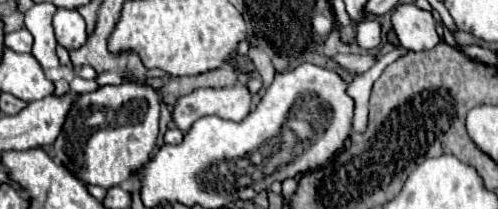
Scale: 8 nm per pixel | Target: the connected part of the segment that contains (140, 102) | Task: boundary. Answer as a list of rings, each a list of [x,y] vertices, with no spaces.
[[[124,83],[120,87],[100,87],[94,93],[78,95],[60,137],[54,143],[54,161],[64,163],[82,181],[114,187],[146,163],[158,137],[160,97],[148,85]]]

